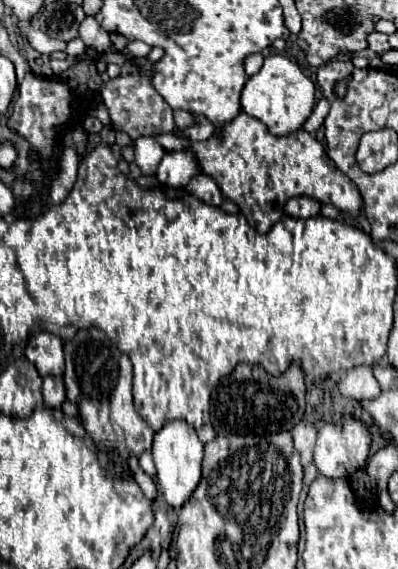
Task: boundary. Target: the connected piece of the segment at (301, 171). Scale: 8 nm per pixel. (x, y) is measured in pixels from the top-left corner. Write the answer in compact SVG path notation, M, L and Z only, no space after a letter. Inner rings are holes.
M238 114L222 128L220 138L212 136L206 142L192 142L186 148L196 154L202 172L216 180L224 198L236 202L240 212L248 218L248 224L260 234L266 234L270 226L282 218L286 200L294 196L332 202L334 208L350 212L352 216L362 212L358 186L336 168L322 144L304 130L296 130L286 136L272 136L256 118ZM248 184L250 190L246 190Z

